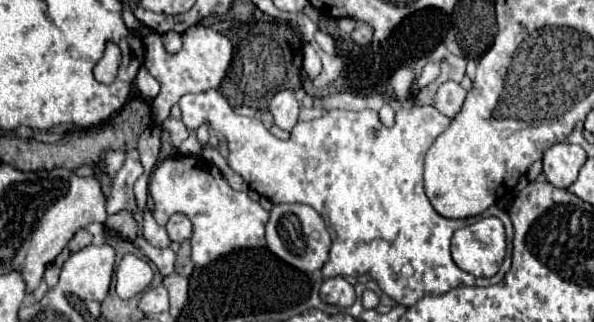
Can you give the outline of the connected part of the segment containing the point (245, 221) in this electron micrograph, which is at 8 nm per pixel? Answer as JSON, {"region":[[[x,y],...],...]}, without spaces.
{"region":[[[179,155],[161,161],[149,181],[149,193],[155,201],[153,217],[159,225],[165,225],[173,213],[185,213],[189,221],[193,221],[193,237],[191,237],[191,257],[195,257],[195,267],[207,267],[213,263],[217,257],[227,255],[235,249],[247,249],[247,247],[265,247],[265,225],[269,221],[269,213],[253,201],[249,195],[243,195],[235,189],[229,187],[227,179],[221,175],[217,167],[213,167],[209,161],[201,157],[191,157],[191,155]]]}

